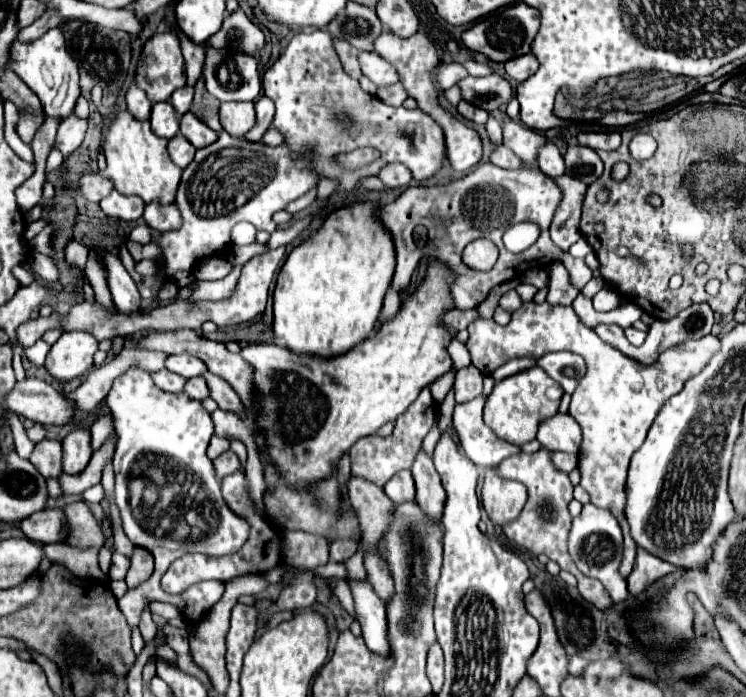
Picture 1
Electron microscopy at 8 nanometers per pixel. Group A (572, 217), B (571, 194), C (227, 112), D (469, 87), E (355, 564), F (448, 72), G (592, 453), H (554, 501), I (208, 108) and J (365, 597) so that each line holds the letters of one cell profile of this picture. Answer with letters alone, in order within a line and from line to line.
A B
C
D
E
F
G
H
I
J

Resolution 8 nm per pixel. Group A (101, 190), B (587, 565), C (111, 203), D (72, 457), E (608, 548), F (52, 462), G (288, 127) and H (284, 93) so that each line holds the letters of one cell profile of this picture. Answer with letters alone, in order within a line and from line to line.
A
B E
C
D
F
G H

